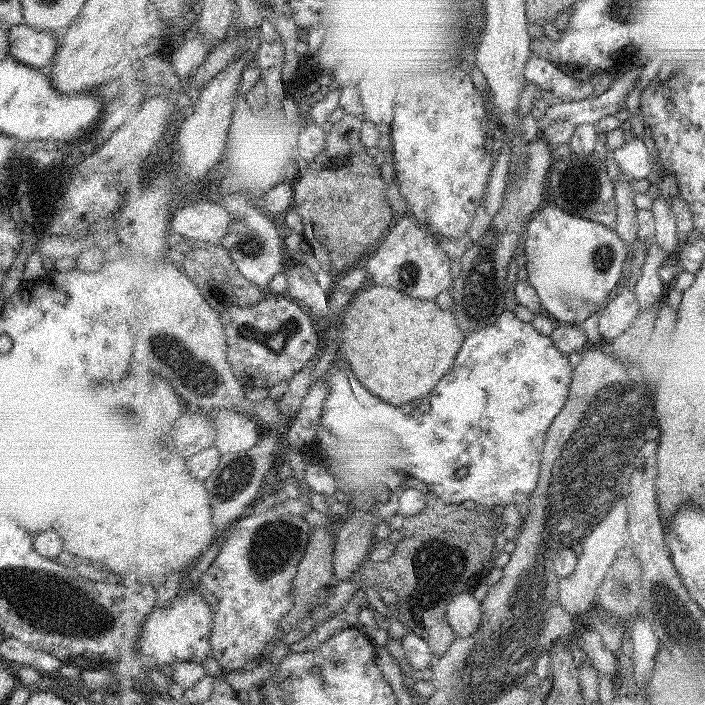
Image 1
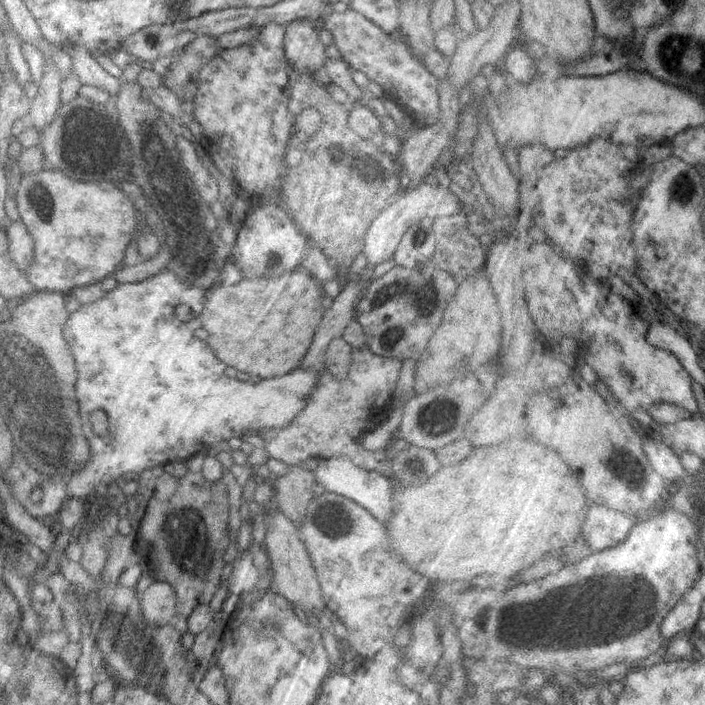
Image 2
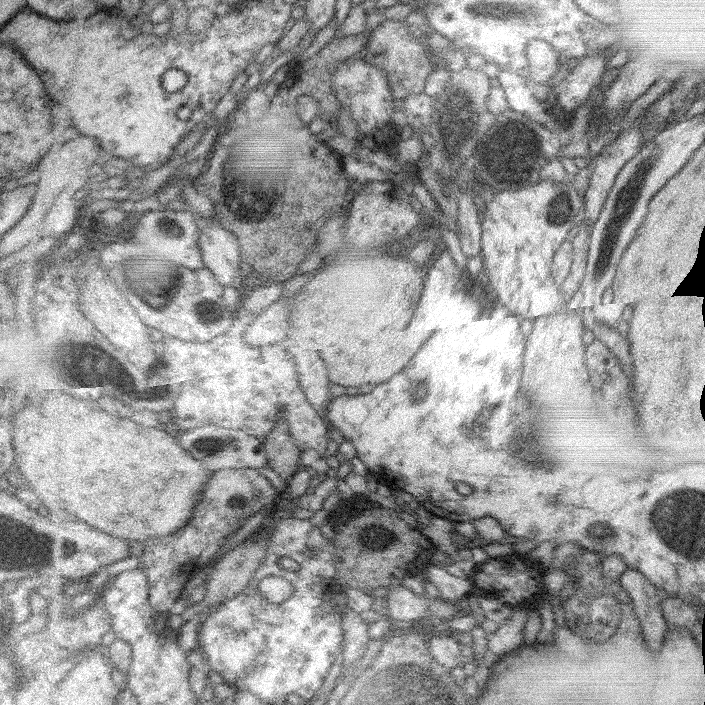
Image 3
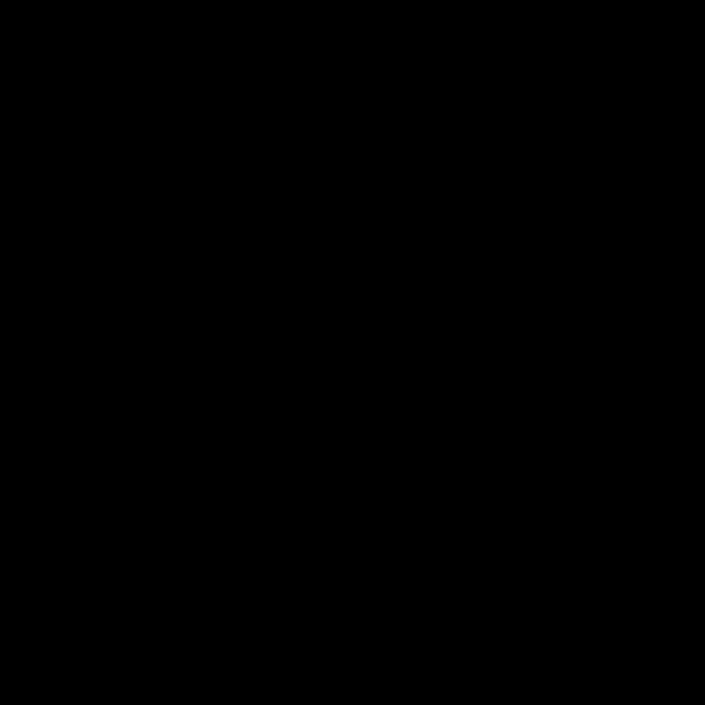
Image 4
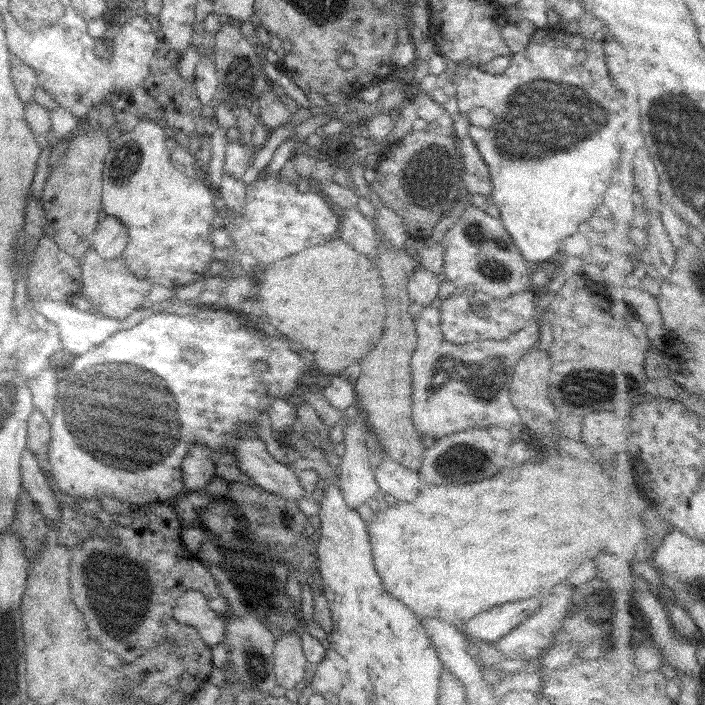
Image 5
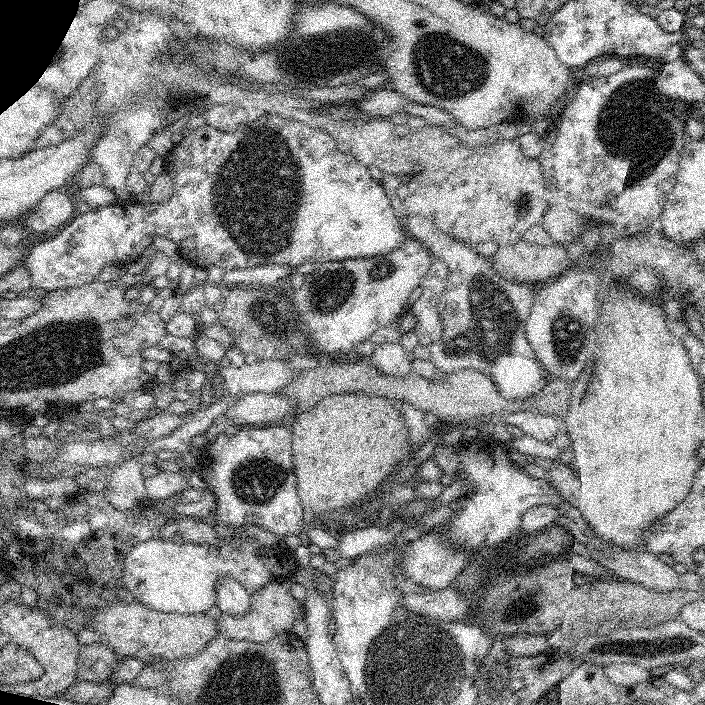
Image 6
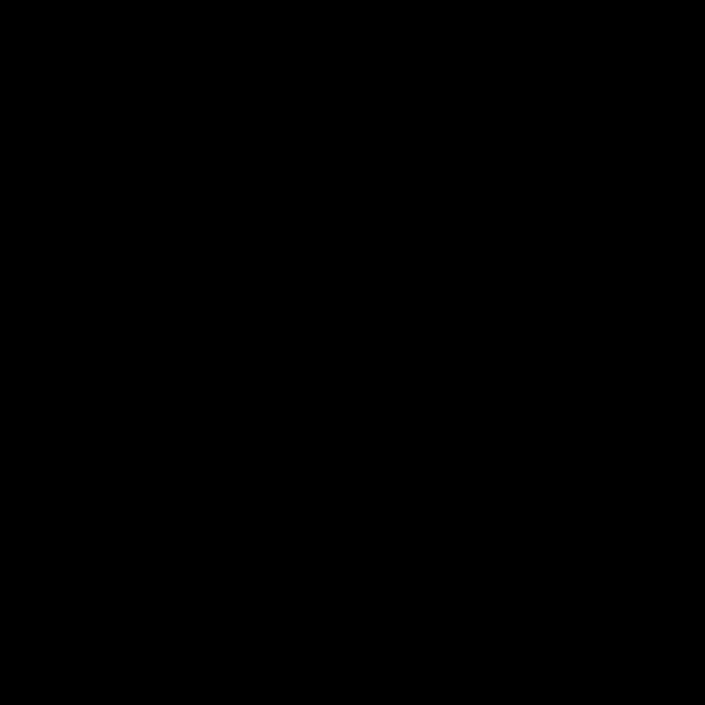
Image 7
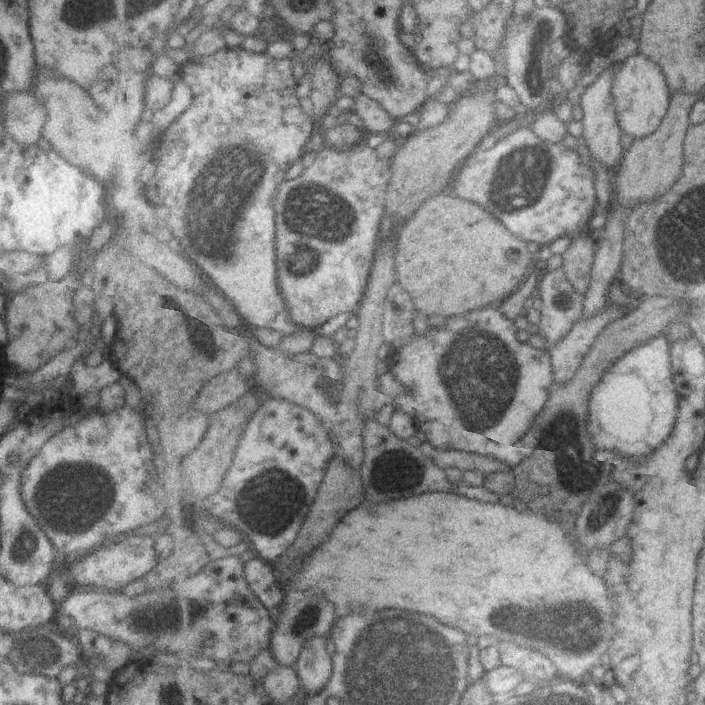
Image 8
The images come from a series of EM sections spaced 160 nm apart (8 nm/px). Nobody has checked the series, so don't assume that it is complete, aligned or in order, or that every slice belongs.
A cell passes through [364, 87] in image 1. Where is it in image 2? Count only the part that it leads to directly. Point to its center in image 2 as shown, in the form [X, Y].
[301, 49]

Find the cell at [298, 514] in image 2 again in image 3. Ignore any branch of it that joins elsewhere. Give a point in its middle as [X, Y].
[284, 453]

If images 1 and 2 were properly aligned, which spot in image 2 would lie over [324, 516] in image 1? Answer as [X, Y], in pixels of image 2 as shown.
[303, 482]

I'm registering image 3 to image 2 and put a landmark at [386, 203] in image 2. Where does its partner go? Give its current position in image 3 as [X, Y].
[216, 196]

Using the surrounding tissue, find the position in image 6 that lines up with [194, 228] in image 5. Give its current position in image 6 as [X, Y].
[256, 539]

